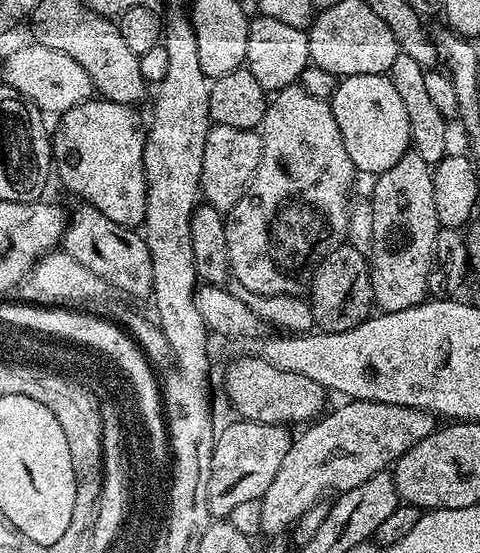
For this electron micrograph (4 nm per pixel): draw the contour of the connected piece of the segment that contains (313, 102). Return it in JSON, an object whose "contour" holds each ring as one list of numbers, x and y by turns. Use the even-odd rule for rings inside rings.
{"contour":[[299,84,287,86,271,95,258,133,264,142,260,163,238,204,227,211,224,223,230,274,249,294,300,296,309,285,310,272,347,239,348,189,358,178,358,171,346,152,346,144,342,144,342,132,338,132,338,120,334,120,331,101,310,96,310,92]]}

